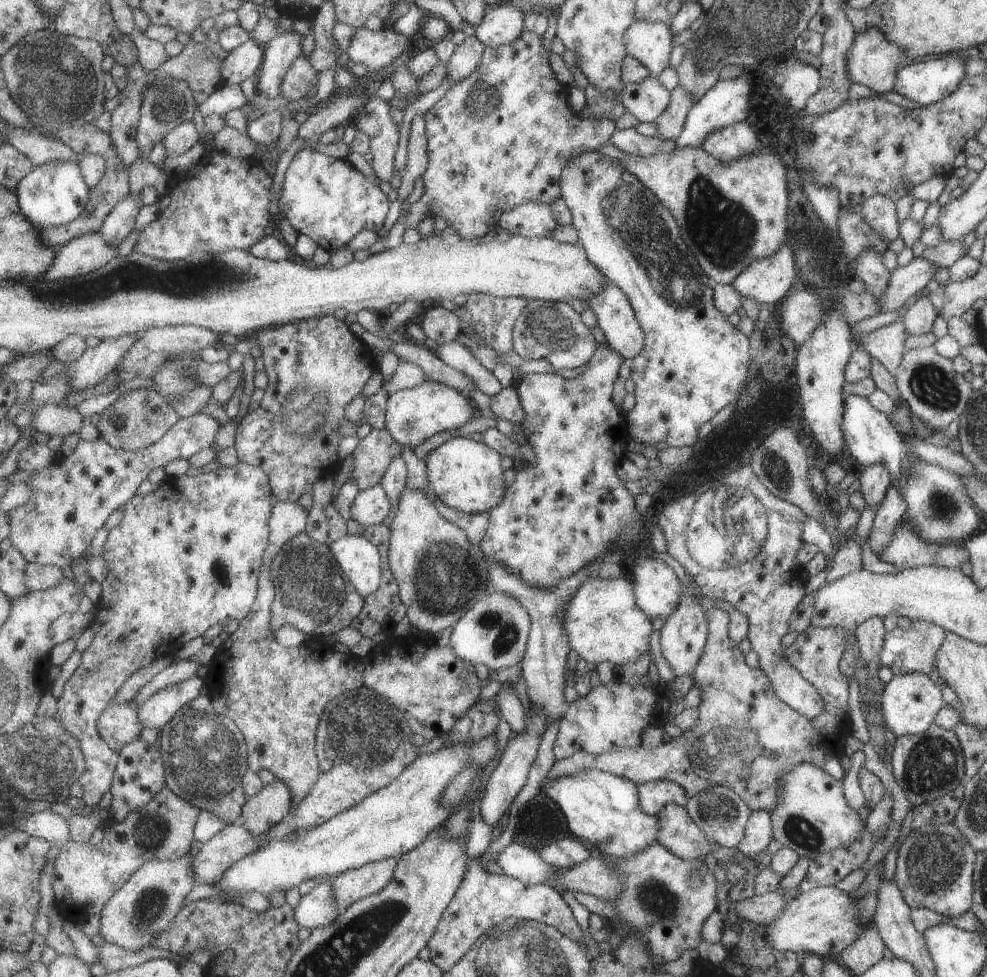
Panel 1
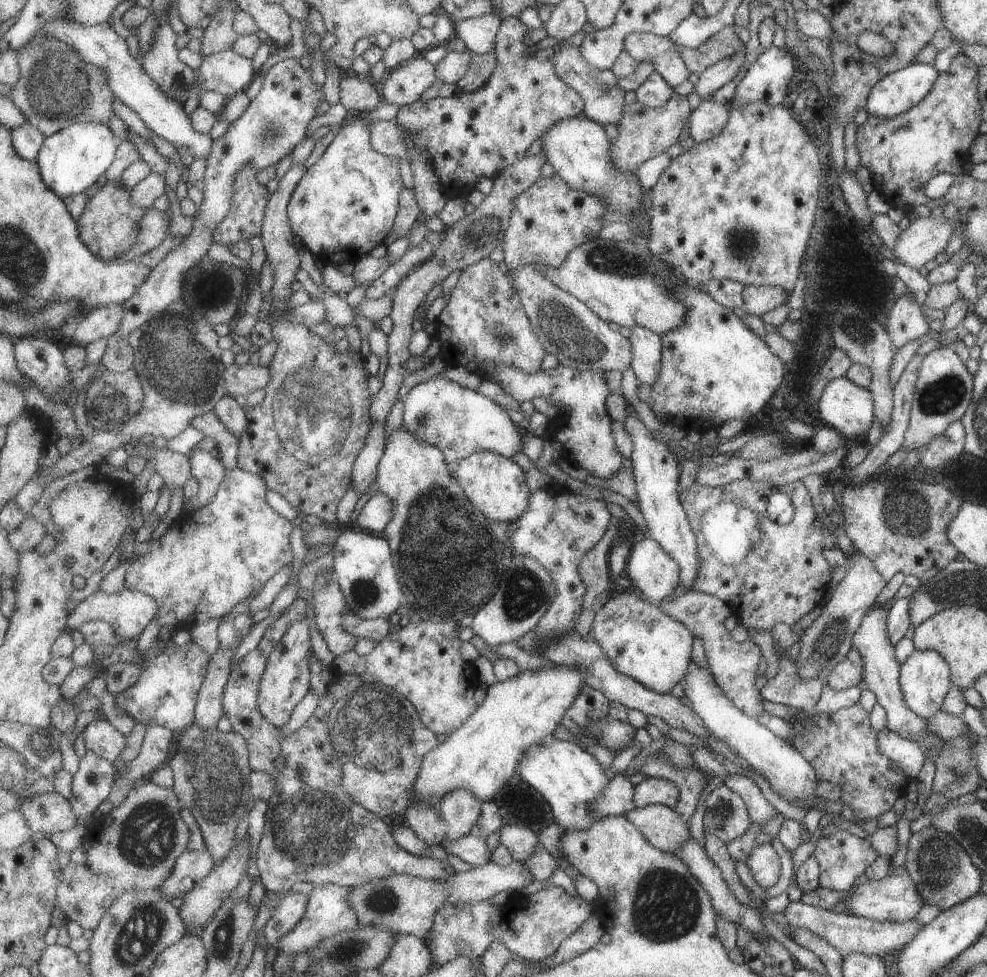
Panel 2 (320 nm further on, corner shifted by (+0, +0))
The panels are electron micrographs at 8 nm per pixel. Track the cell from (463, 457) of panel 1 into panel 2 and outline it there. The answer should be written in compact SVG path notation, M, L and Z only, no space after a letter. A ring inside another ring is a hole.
M491 450L473 453L453 468L453 476L463 486L467 498L477 506L477 510L492 521L506 521L509 524L529 510L531 491L527 486L527 474L511 458Z

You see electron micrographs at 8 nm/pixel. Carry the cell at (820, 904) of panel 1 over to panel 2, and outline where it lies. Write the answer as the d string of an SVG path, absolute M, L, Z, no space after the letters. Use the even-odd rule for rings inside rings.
M901 865L899 868L890 871L884 878L874 881L867 879L866 882L857 886L851 895L846 895L842 900L846 900L843 912L866 919L883 922L893 921L904 923L916 918L916 914L925 906L921 894L917 893L917 886L914 885L913 878Z

